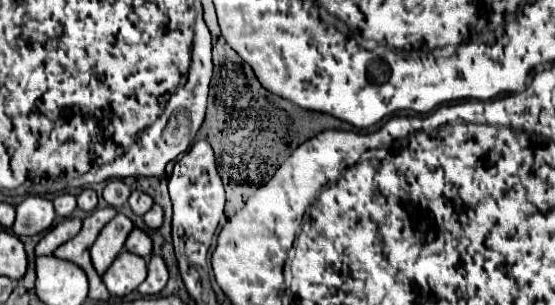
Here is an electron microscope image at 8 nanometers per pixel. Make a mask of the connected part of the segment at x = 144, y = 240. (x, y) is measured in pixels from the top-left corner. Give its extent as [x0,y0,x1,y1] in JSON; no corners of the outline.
[126,227,152,259]

